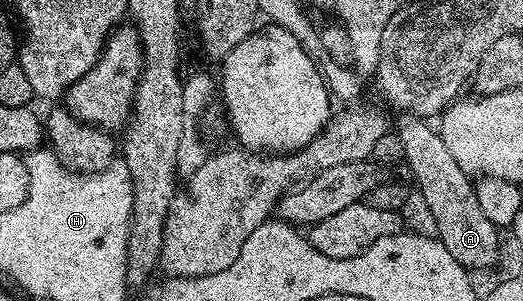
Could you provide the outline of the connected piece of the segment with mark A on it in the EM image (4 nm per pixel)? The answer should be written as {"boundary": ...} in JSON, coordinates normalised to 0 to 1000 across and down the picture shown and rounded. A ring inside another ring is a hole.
{"boundary":[[[776,382],[767,392],[769,405],[757,419],[757,439],[761,445],[761,458],[765,462],[765,475],[772,488],[772,515],[776,518],[776,532],[772,538],[774,558],[784,558],[784,575],[792,585],[790,611],[795,618],[799,611],[799,628],[807,638],[807,668],[815,678],[815,694],[818,704],[830,718],[830,748],[837,764],[834,764],[834,784],[837,797],[849,807],[849,821],[857,834],[857,847],[864,847],[864,860],[872,860],[872,874],[880,874],[887,884],[893,900],[908,900],[906,894],[937,894],[945,877],[952,867],[952,774],[956,774],[954,751],[943,748],[941,738],[933,728],[933,714],[925,714],[925,698],[918,691],[918,661],[910,661],[910,635],[906,631],[908,605],[901,598],[901,591],[891,585],[889,568],[880,555],[880,542],[872,542],[872,528],[864,528],[864,502],[857,502],[857,488],[849,488],[849,462],[845,458],[843,439],[836,425],[830,429],[820,399],[793,389],[790,382]]]}

